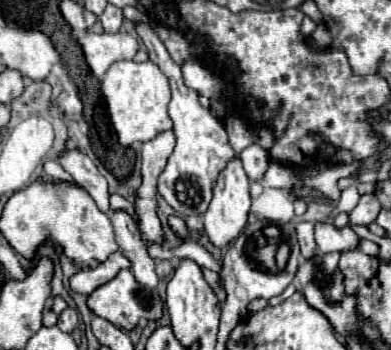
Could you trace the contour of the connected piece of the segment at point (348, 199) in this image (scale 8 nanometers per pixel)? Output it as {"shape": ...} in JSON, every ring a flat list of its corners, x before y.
{"shape":[[347,188,341,192,341,198,326,222,333,223,336,216,341,212,350,213,357,206,360,194,355,188]]}

